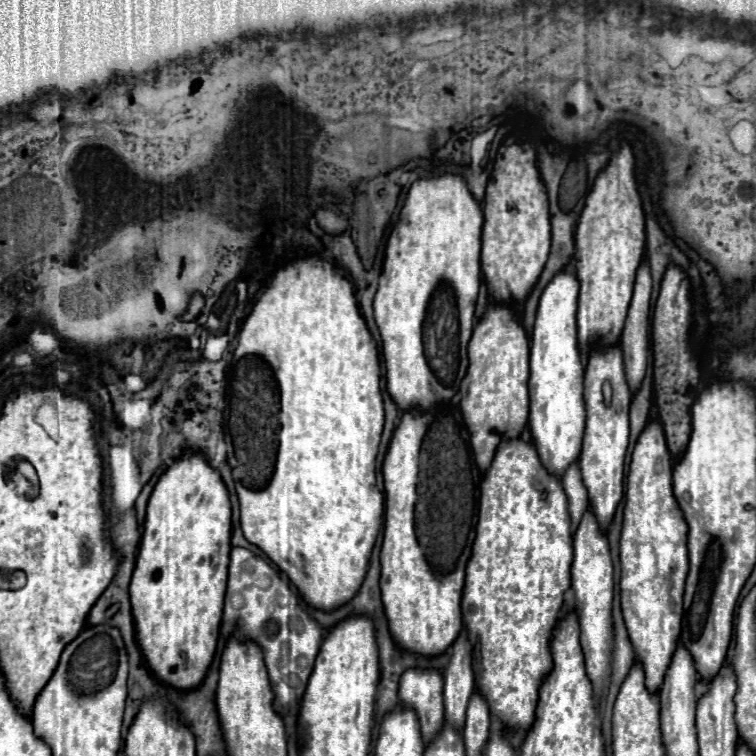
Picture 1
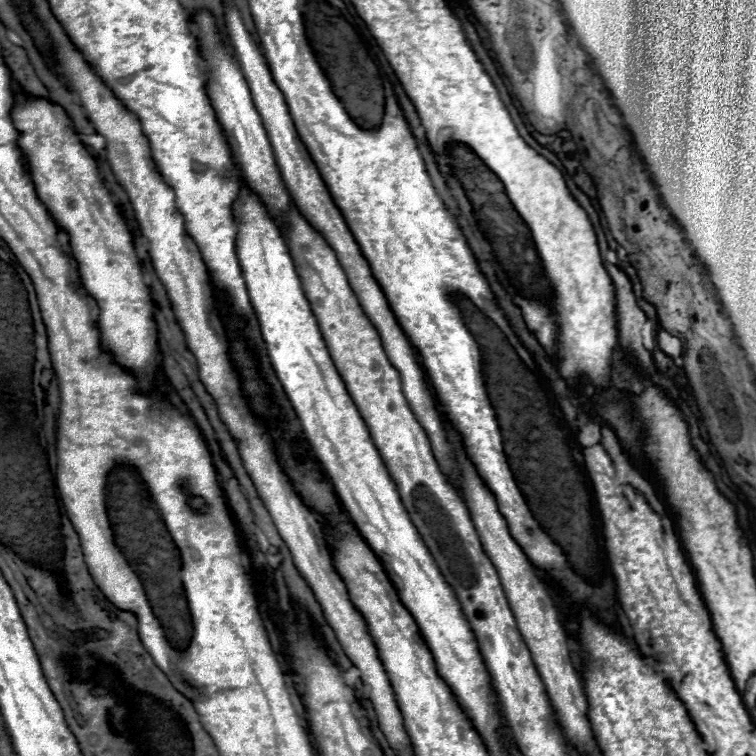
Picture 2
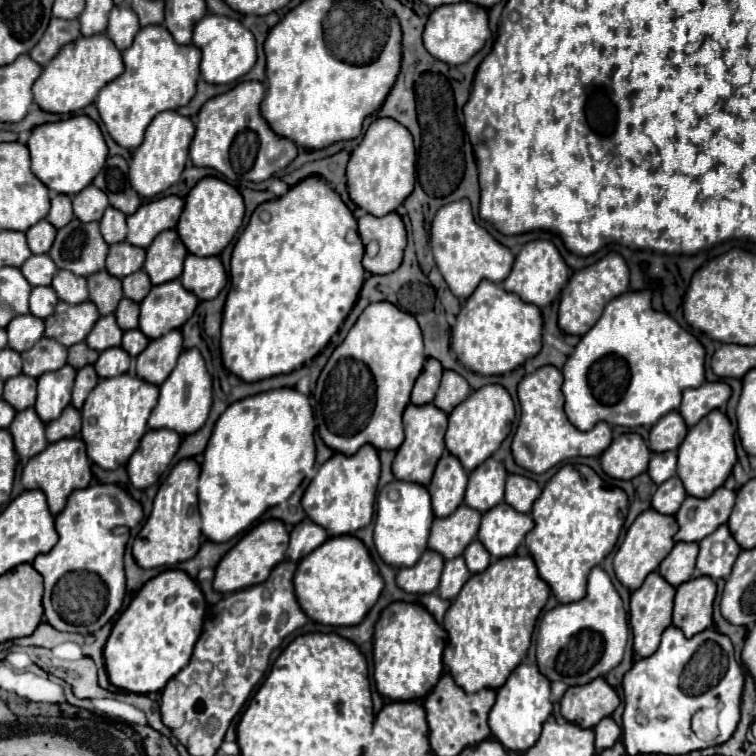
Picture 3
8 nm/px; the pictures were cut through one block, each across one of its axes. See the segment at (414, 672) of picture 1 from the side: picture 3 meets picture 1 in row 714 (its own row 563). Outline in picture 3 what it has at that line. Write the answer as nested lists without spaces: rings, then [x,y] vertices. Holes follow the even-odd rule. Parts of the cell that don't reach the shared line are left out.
[[[426,550],[416,566],[410,566],[408,570],[398,570],[396,584],[410,594],[430,594],[438,588],[442,568],[444,558],[440,558],[440,554],[436,554],[434,550]]]

